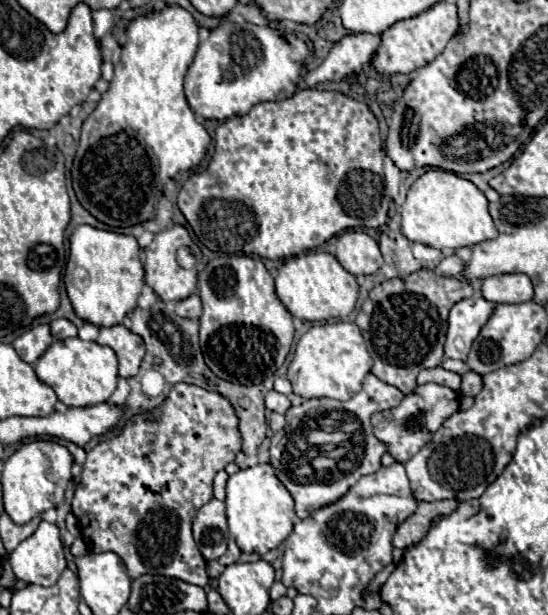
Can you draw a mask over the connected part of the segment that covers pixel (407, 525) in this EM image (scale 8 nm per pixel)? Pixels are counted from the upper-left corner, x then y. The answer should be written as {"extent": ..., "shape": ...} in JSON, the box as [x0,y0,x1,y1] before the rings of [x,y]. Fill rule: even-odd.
{"extent":[392,499,458,549],"shape":[[[444,499],[444,501],[436,501],[436,503],[418,503],[416,513],[398,525],[392,545],[398,549],[408,549],[408,547],[420,543],[426,537],[432,521],[440,515],[454,513],[456,507],[458,507],[456,499]]]}

